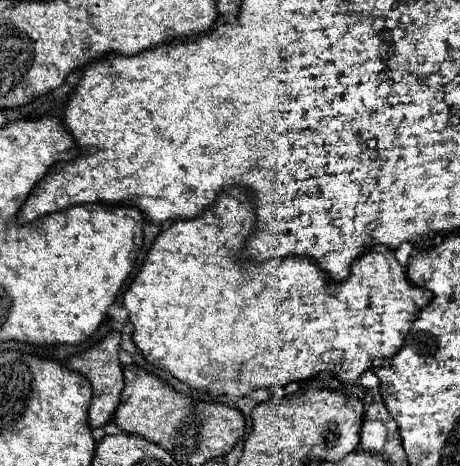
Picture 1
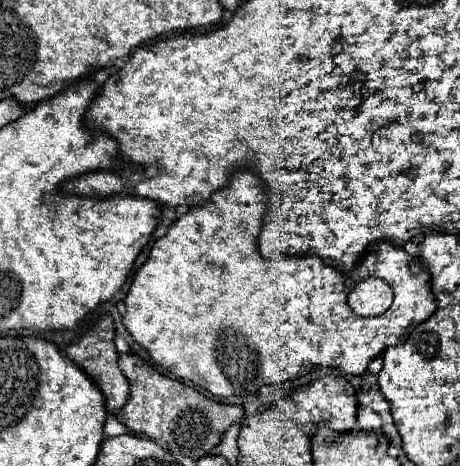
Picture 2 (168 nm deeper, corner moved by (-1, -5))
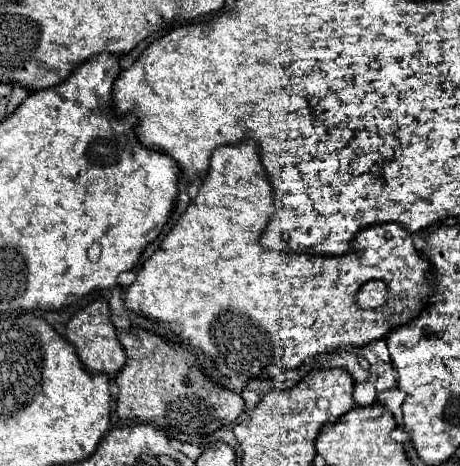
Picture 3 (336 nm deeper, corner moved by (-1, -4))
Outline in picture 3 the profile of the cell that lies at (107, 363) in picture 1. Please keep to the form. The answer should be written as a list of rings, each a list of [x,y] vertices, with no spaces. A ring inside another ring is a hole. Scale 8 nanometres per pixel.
[[[94,300],[92,304],[78,310],[66,326],[66,340],[76,348],[78,358],[90,372],[106,374],[106,376],[114,378],[124,366],[126,356],[124,356],[124,350],[116,338],[116,330],[110,320],[110,308],[108,308],[106,300]]]

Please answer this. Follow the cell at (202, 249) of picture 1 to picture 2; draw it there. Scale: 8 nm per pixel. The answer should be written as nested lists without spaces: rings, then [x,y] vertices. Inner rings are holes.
[[[236,171],[226,187],[212,193],[210,201],[204,205],[192,207],[186,215],[174,221],[168,233],[152,245],[150,255],[134,275],[124,301],[126,315],[122,321],[134,341],[150,353],[154,363],[162,365],[174,377],[188,379],[194,385],[198,381],[198,387],[210,393],[214,391],[218,397],[252,395],[262,385],[278,385],[296,379],[306,363],[362,375],[374,357],[386,347],[402,343],[418,323],[426,321],[436,311],[436,299],[430,289],[430,271],[422,267],[422,275],[412,275],[410,263],[414,257],[402,247],[386,241],[370,245],[358,265],[348,273],[332,269],[316,255],[264,259],[258,253],[256,239],[268,203],[260,177],[252,171]],[[366,277],[384,279],[396,295],[392,307],[384,315],[360,317],[346,301],[354,283]],[[196,345],[206,345],[202,351],[202,373],[196,371]]]

